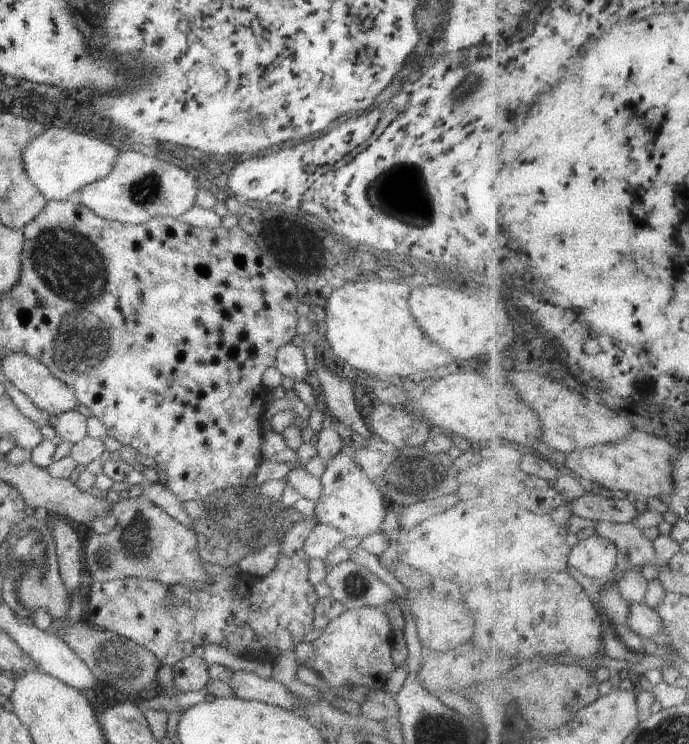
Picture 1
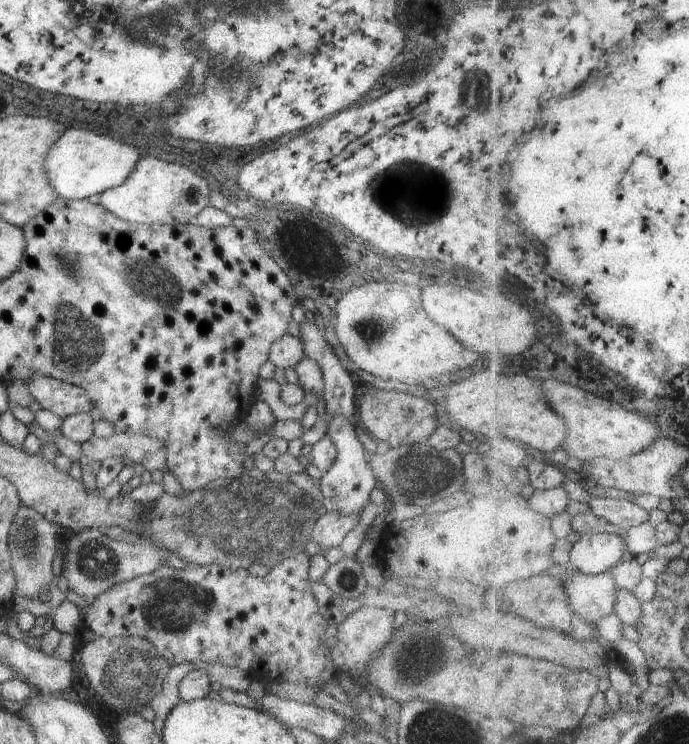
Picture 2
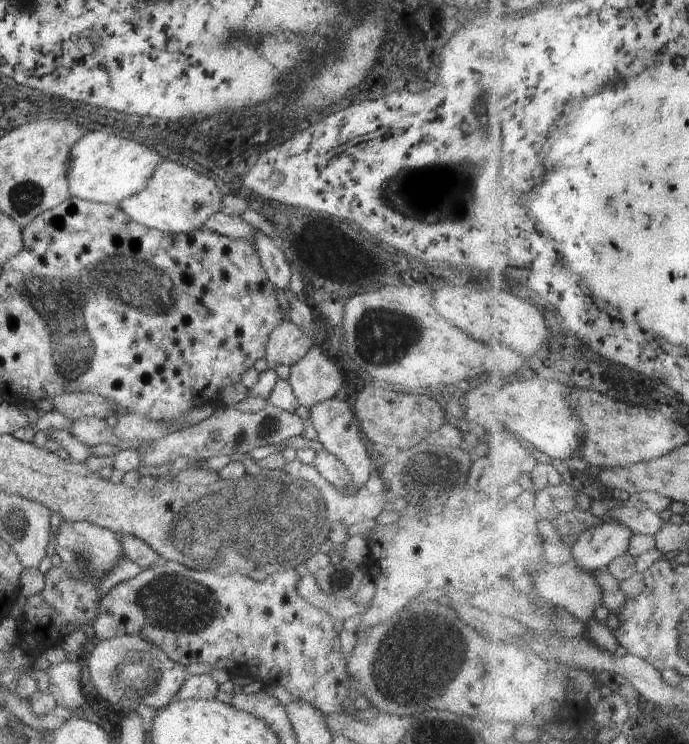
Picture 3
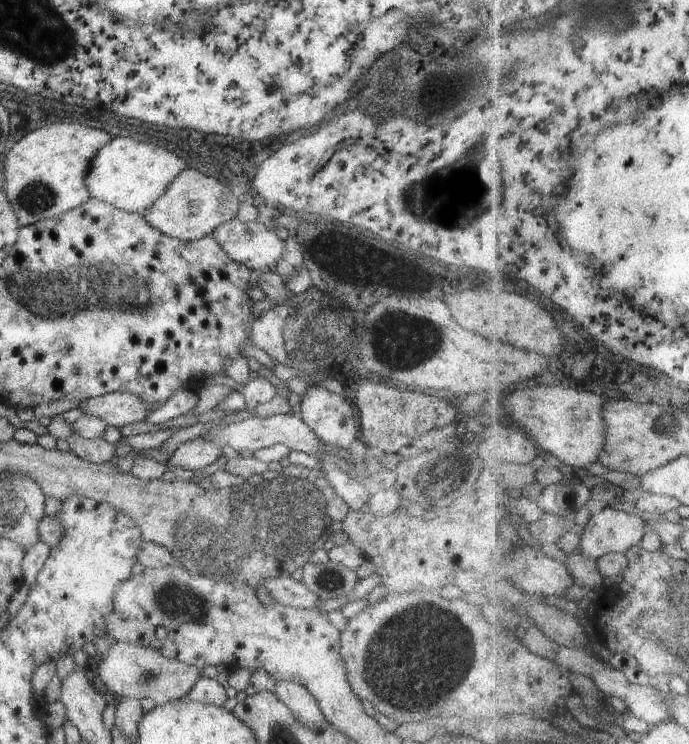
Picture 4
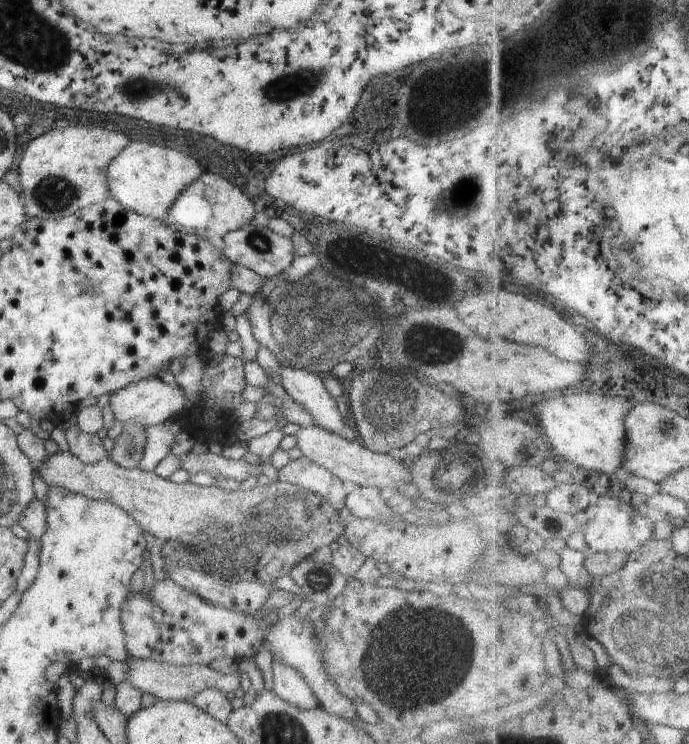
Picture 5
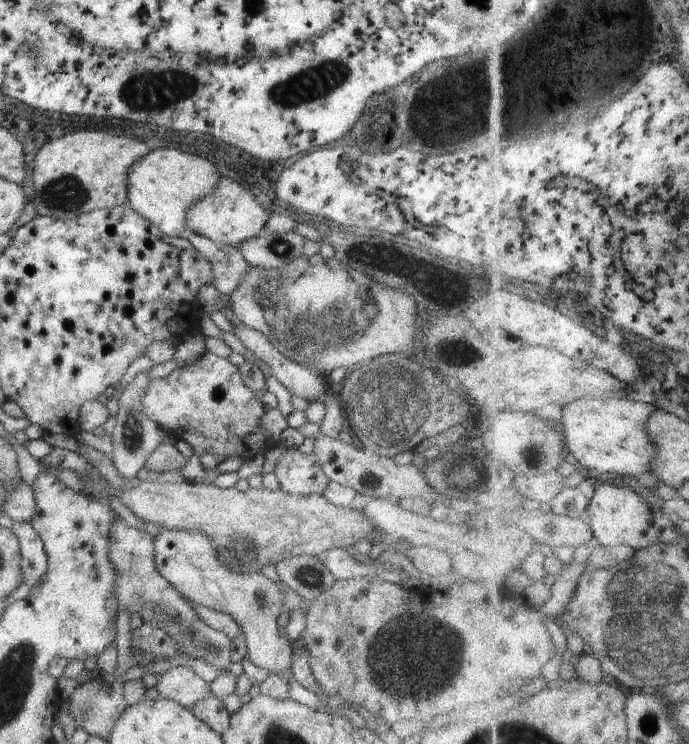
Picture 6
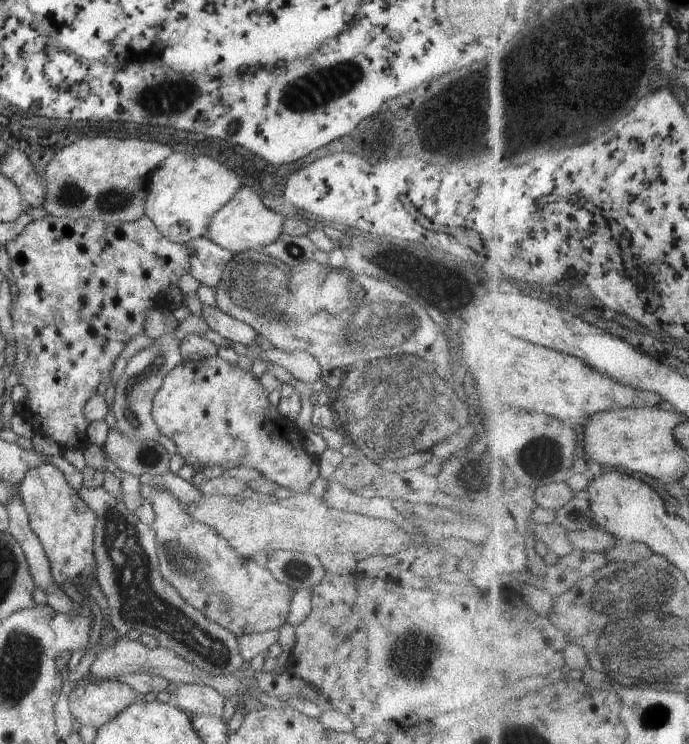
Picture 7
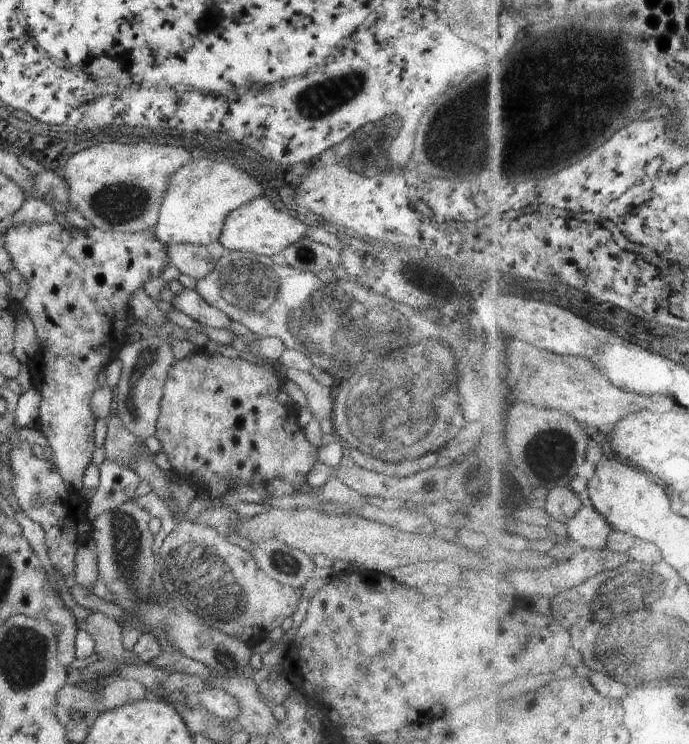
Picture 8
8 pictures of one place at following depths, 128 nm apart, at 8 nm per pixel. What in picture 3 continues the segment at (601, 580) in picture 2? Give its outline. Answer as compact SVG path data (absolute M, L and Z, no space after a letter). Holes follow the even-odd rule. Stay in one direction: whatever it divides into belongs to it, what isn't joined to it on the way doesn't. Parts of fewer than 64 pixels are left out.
M546 561L537 572L535 588L536 592L549 603L553 603L560 609L568 610L586 623L595 618L596 608L604 603L604 594L602 594L604 588L598 584L596 576L575 563L552 564Z

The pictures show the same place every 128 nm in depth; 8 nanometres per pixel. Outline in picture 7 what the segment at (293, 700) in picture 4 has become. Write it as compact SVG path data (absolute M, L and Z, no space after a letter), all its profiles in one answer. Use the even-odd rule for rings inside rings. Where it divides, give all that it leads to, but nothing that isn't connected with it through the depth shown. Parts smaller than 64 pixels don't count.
M153 488L152 507L154 523L152 531L157 539L157 556L160 575L170 584L193 608L202 612L211 622L226 628L236 638L243 634L260 634L278 629L287 622L291 599L295 594L286 584L277 582L269 571L246 559L229 546L212 528L195 522L185 514L184 505L173 494L163 488Z

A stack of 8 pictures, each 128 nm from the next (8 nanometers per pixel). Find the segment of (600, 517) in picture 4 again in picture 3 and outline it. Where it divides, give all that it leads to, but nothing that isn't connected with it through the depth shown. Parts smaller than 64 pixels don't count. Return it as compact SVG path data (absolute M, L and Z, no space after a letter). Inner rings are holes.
M614 517L578 536L573 546L576 565L591 573L608 570L610 564L631 550L636 533Z

